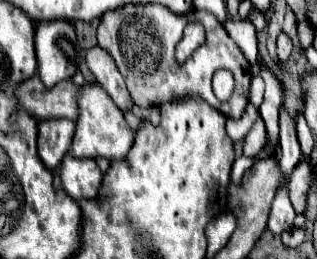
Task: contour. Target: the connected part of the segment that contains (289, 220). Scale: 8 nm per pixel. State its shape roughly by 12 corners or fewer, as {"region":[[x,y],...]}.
{"region":[[280,189],[268,229],[274,237],[294,227],[288,191]]}

